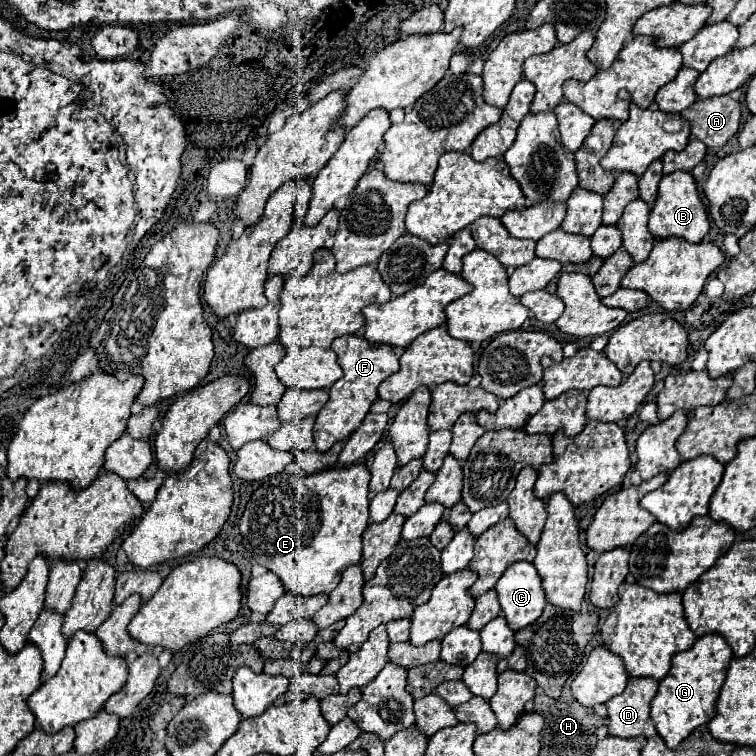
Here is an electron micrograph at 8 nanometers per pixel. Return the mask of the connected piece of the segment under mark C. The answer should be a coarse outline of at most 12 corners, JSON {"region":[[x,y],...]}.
{"region":[[532,562],[512,564],[494,590],[514,632],[546,606]]}

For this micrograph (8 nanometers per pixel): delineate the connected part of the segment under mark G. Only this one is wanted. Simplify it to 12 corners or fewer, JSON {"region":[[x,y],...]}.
{"region":[[718,634],[672,658],[650,708],[676,748],[712,720],[732,650]]}

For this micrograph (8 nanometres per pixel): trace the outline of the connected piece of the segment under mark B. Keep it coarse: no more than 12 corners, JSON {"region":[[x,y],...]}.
{"region":[[690,172],[660,180],[648,230],[702,242],[710,230]]}

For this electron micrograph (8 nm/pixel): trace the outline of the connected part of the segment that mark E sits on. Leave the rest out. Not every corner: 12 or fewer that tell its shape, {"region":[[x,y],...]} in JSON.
{"region":[[364,464],[264,478],[240,520],[294,596],[362,558]]}

